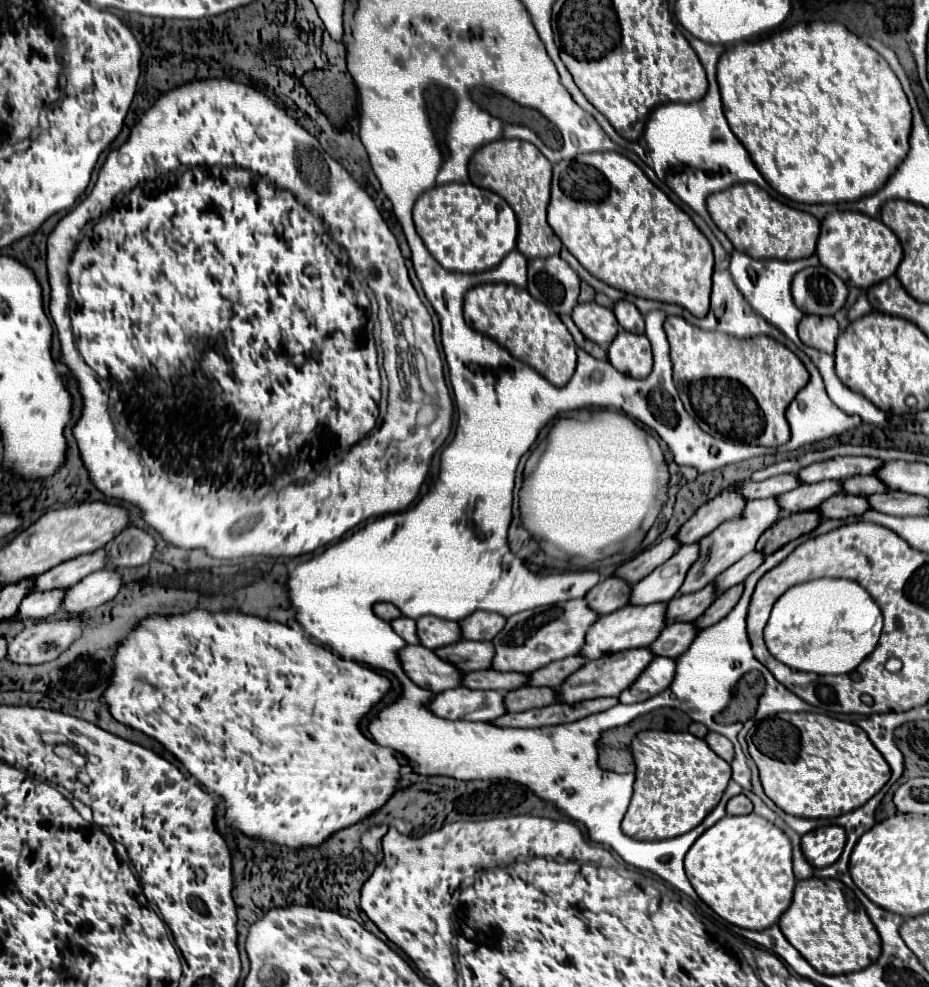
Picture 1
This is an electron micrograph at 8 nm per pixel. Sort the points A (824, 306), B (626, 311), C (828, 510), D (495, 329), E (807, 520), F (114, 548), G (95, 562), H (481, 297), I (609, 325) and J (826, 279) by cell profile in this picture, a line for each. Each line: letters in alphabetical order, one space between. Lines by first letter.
A J
B
C
D H
E
F
G
I

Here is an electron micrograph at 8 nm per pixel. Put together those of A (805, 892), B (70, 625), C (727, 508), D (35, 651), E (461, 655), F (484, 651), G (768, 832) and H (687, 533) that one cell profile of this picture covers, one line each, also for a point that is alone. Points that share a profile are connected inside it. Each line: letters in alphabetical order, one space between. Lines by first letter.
A
B D
C H
E F
G

